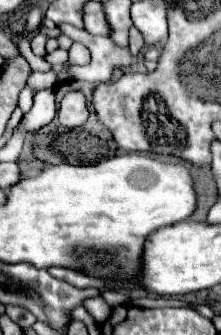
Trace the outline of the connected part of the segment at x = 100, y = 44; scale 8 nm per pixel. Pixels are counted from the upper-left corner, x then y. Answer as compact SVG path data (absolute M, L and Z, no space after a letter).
M59 24L57 26L61 34L69 36L73 42L81 42L91 52L91 62L85 66L71 66L70 76L75 80L82 80L95 85L107 82L113 74L113 68L125 68L133 64L133 58L129 50L117 48L109 38L105 36L93 36L87 30L75 28L71 24Z

